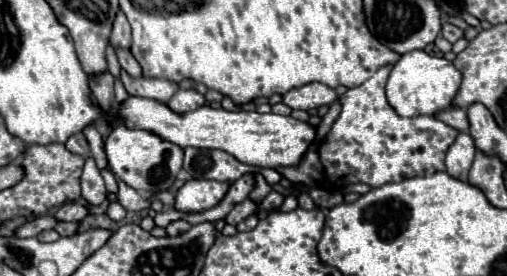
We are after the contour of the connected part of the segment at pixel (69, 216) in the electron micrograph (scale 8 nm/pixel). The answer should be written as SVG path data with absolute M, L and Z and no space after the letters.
M80 202L64 204L56 212L56 220L64 220L64 222L80 222L84 216L88 216L88 208L84 204L80 204Z

